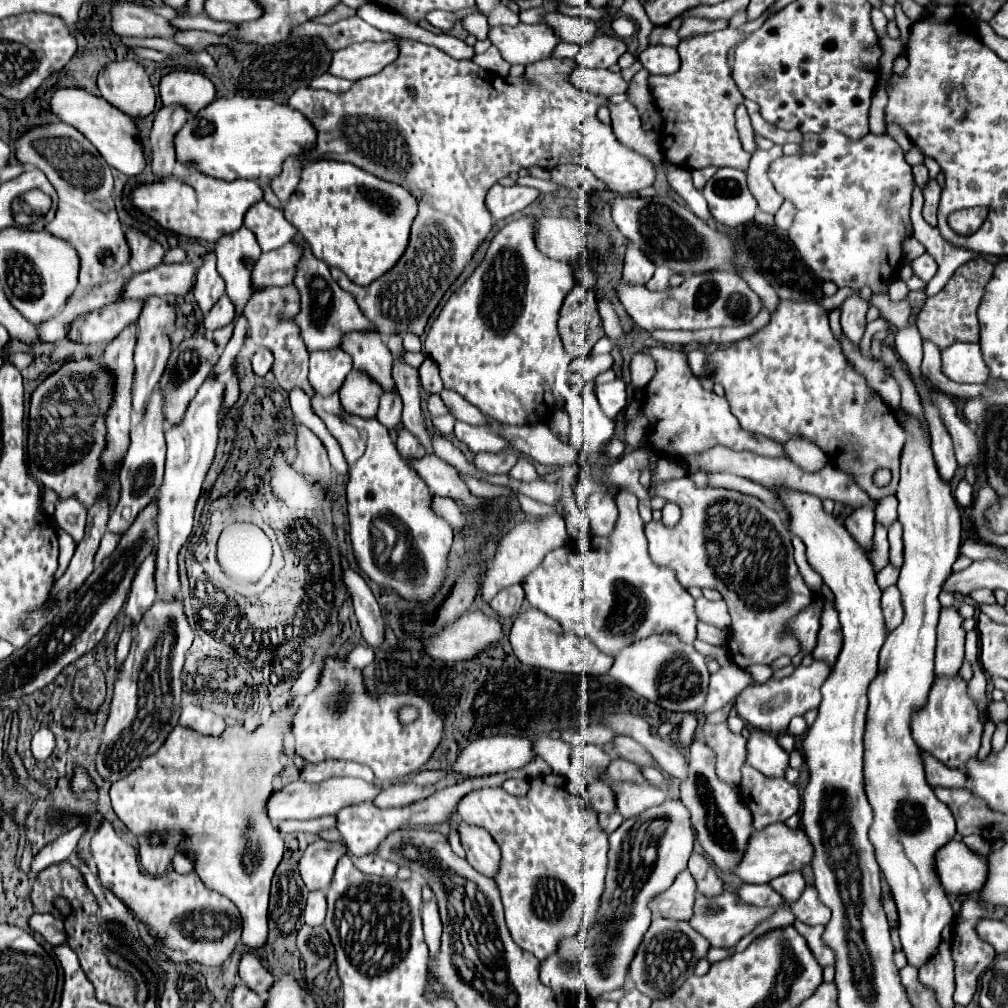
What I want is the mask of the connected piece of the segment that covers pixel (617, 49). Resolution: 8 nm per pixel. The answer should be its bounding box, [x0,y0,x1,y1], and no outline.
[576,35,626,69]

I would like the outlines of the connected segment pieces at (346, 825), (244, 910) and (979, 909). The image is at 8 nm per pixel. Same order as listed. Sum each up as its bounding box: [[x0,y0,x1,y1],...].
[[336,757,552,857],[110,725,286,951],[952,899,1006,1005]]

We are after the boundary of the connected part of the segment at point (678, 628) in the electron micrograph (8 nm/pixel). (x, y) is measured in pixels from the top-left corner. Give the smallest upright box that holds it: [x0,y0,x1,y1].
[522,491,698,655]

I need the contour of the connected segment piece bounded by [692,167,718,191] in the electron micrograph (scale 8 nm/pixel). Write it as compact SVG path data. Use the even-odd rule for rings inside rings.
M706 167L706 169L698 169L698 171L694 171L694 173L692 173L692 179L694 179L696 189L702 191L702 189L704 189L704 183L706 183L716 171L718 171L716 167Z

